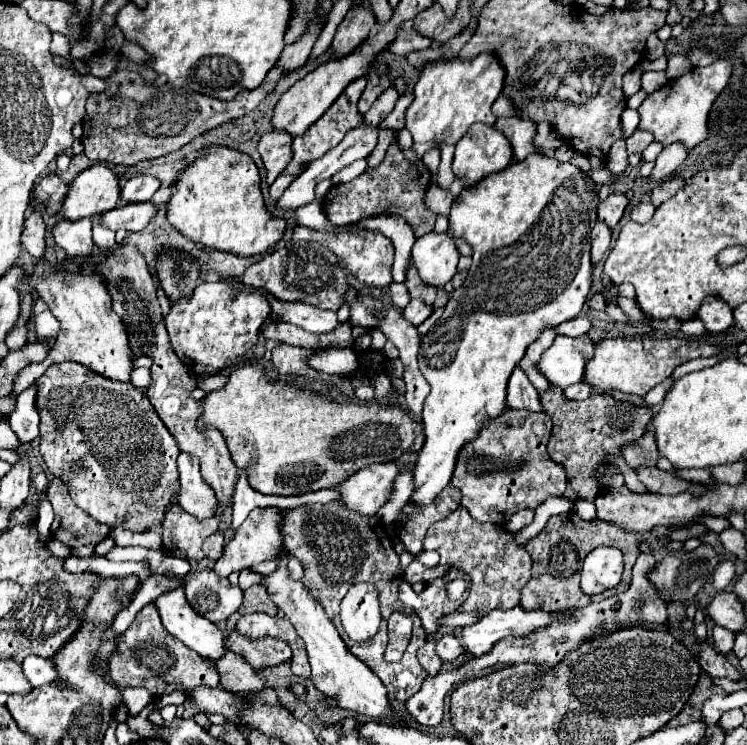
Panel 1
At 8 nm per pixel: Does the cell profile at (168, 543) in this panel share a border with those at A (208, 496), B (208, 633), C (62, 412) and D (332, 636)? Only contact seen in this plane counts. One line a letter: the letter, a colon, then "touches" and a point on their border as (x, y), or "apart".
A: touches (191, 513)
B: apart
C: touches (166, 510)
D: apart

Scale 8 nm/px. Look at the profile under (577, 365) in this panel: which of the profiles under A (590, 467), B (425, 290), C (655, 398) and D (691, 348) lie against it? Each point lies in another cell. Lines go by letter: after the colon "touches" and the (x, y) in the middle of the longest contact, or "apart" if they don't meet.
A: touches (558, 386)
B: apart
C: apart
D: touches (589, 361)

